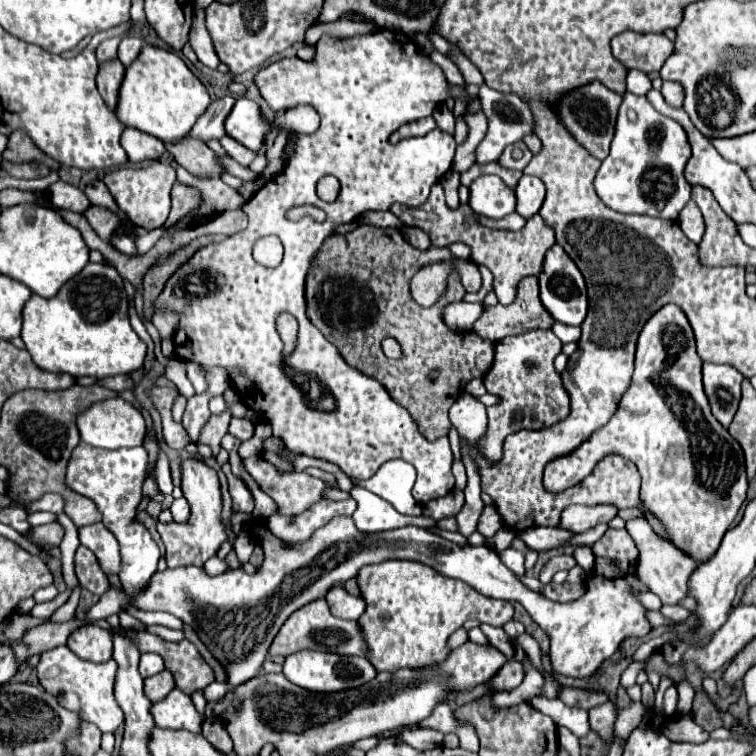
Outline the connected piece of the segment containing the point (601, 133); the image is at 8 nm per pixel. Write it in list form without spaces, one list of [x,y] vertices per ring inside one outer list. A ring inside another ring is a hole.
[[[592,82],[592,84],[586,84],[586,86],[570,92],[568,96],[564,96],[562,102],[560,102],[560,106],[558,106],[558,114],[562,118],[562,124],[598,160],[604,160],[608,156],[608,152],[610,152],[610,142],[614,138],[616,112],[618,112],[620,100],[622,100],[620,94],[608,90],[604,84]]]

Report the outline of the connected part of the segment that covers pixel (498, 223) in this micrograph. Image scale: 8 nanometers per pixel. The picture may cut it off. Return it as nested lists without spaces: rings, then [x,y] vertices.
[[[512,212],[506,218],[500,218],[500,220],[490,220],[486,216],[476,216],[476,220],[482,226],[488,226],[488,228],[504,228],[504,230],[520,230],[526,224],[526,220],[518,212]]]

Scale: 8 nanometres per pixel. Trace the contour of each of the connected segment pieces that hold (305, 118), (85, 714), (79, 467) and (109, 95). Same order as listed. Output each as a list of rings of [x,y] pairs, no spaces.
[[[306,104],[296,106],[294,110],[288,110],[286,114],[278,114],[278,116],[274,118],[274,122],[276,122],[276,128],[272,128],[272,132],[268,134],[266,144],[256,150],[256,156],[266,154],[266,152],[272,148],[274,138],[276,138],[282,130],[298,130],[298,132],[312,134],[312,132],[316,132],[318,126],[320,126],[320,118],[318,118],[316,110],[314,110],[312,106],[306,106]]]
[[[58,646],[50,652],[40,654],[40,662],[36,666],[38,680],[46,692],[56,696],[56,700],[72,712],[78,712],[84,722],[96,724],[100,732],[116,732],[118,726],[124,724],[124,712],[118,708],[114,700],[114,676],[118,666],[114,660],[96,664],[78,658],[68,646]]]
[[[80,442],[74,448],[66,470],[66,486],[76,494],[94,500],[98,510],[104,514],[106,528],[110,528],[110,532],[114,532],[116,540],[120,542],[120,554],[122,554],[120,582],[130,600],[148,588],[150,578],[156,572],[160,560],[158,544],[152,540],[148,530],[136,522],[136,506],[142,500],[146,464],[148,464],[148,454],[142,446],[104,450]]]
[[[108,60],[100,64],[96,84],[98,84],[98,92],[102,94],[104,102],[110,108],[116,108],[118,88],[122,84],[122,78],[124,78],[124,66],[120,64],[120,60]]]

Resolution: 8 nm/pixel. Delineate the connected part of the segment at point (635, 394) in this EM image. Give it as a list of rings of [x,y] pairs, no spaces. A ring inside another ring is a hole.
[[[666,304],[644,324],[638,336],[636,370],[632,374],[632,382],[610,422],[592,432],[590,438],[572,452],[548,462],[544,468],[544,488],[550,492],[560,492],[578,484],[606,454],[626,456],[638,466],[642,476],[642,504],[664,522],[674,544],[686,548],[686,552],[698,556],[702,562],[718,550],[720,540],[746,500],[748,480],[744,470],[744,454],[740,444],[710,412],[710,404],[702,386],[702,360],[696,354],[694,334],[688,318],[676,304]]]

